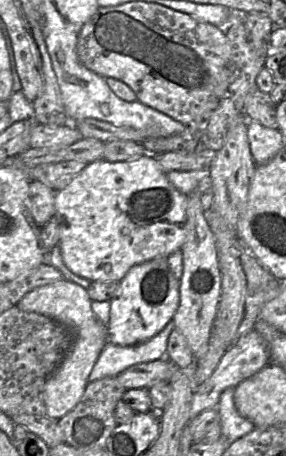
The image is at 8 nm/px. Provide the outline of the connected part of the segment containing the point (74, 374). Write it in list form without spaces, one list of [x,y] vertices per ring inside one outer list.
[[[63,278],[52,284],[32,289],[17,305],[23,311],[45,315],[72,329],[75,333],[71,348],[49,375],[44,387],[46,416],[54,420],[66,415],[80,401],[93,366],[108,342],[107,326],[93,312],[91,301],[85,288]]]

